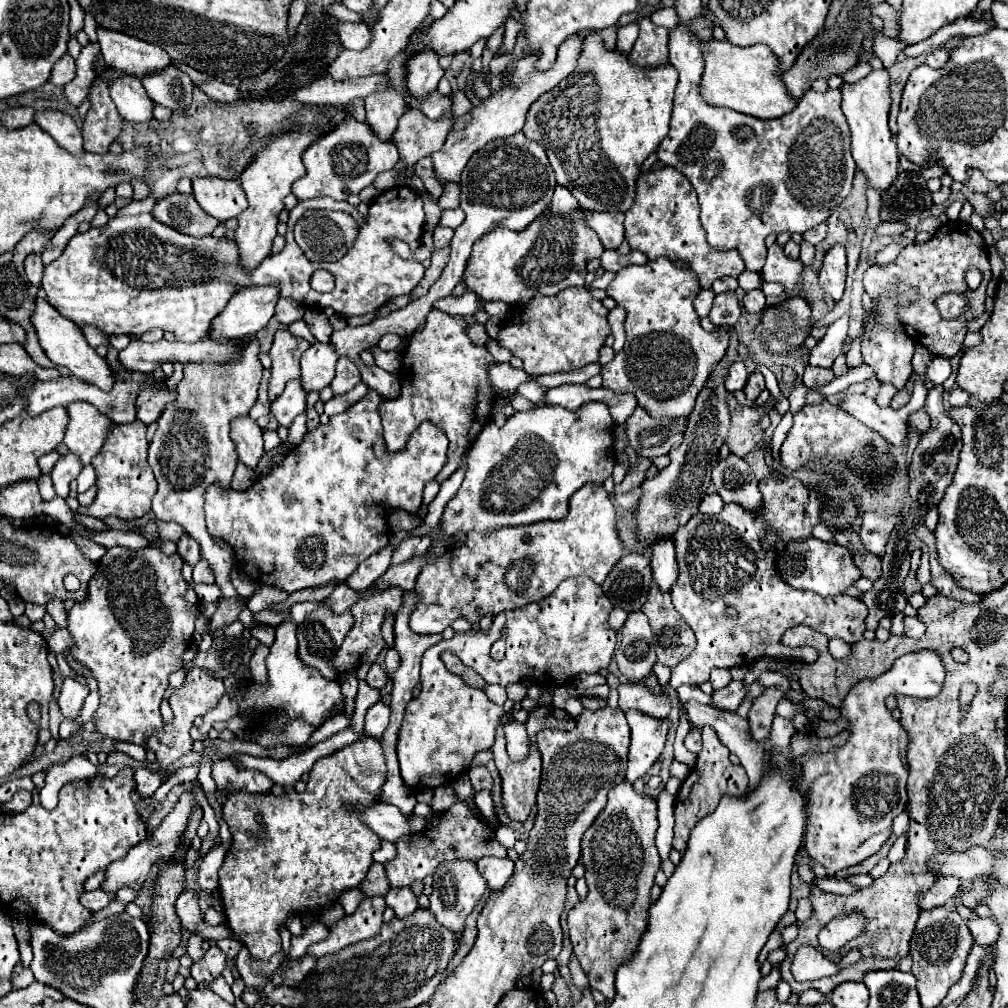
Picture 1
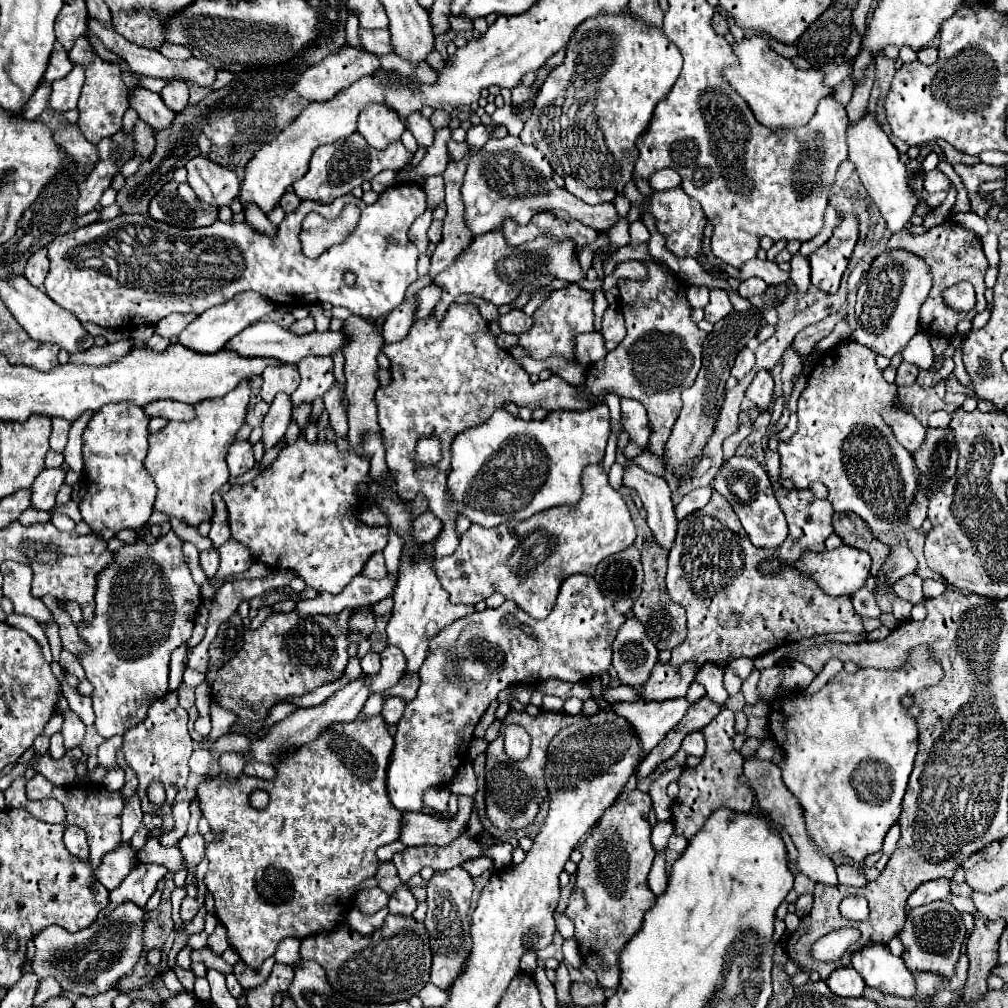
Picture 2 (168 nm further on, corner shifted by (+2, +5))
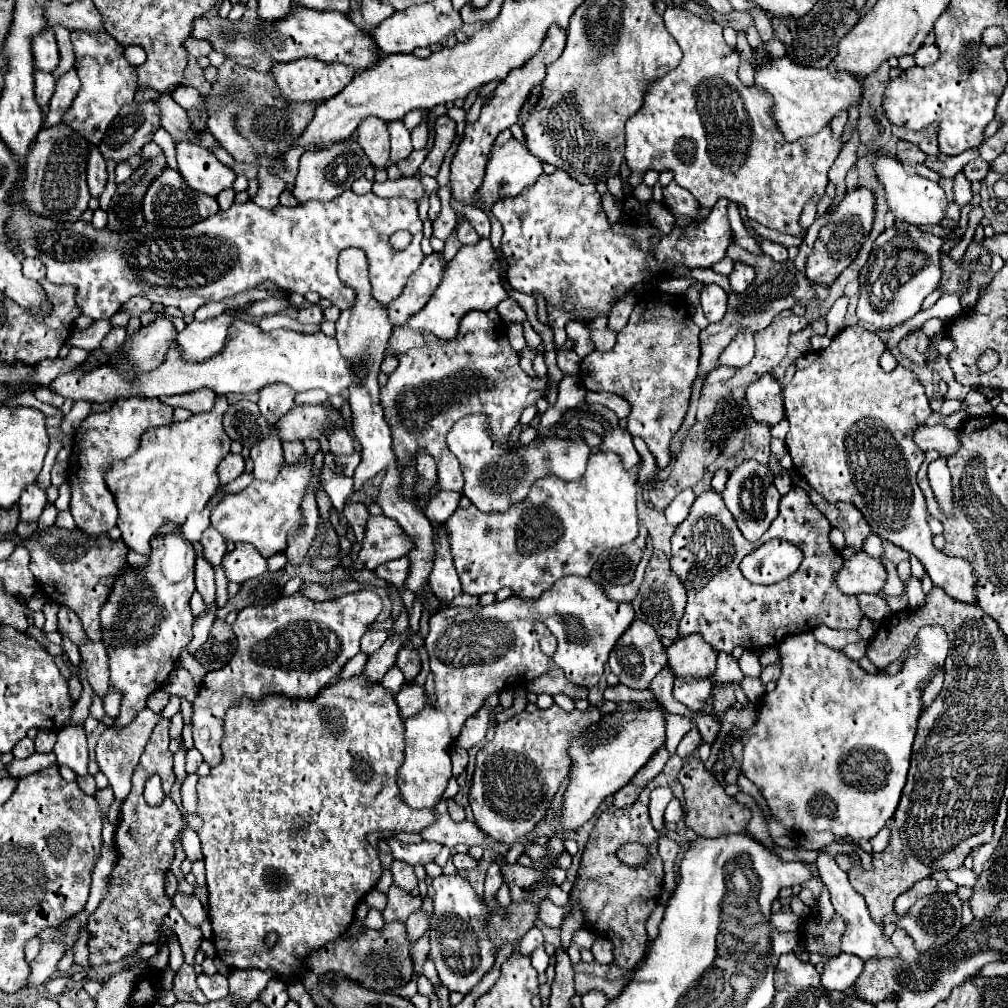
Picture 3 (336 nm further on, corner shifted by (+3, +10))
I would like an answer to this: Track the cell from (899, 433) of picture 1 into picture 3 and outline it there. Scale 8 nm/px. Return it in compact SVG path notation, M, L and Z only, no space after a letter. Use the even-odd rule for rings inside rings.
M919 426L913 432L913 442L923 450L939 450L941 456L949 456L955 454L955 450L959 450L959 442L957 442L957 430L949 430L945 426Z

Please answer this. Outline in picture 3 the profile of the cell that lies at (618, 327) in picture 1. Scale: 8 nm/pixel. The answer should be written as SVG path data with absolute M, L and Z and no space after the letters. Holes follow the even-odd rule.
M603 328L603 330L593 330L591 332L591 340L595 344L597 350L611 350L617 342L617 332L611 328Z

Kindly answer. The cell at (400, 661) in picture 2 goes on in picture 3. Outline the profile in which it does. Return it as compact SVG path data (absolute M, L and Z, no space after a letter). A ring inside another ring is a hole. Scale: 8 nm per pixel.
M401 648L397 652L397 660L395 660L395 666L403 672L405 680L413 680L419 670L421 670L421 658L417 654L417 650L407 650L407 648Z

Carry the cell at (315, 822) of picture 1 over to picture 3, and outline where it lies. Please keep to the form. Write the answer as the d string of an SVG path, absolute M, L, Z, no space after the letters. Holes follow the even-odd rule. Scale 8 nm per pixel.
M361 674L355 678L349 678L345 682L339 682L331 688L323 688L313 700L291 700L285 696L269 696L259 702L241 700L239 706L231 708L225 716L225 738L221 742L223 760L215 768L211 768L209 776L199 778L197 782L197 794L199 794L199 806L197 816L203 818L203 828L197 832L203 846L203 862L205 862L205 874L207 874L207 886L209 886L209 918L213 926L213 944L217 948L219 958L231 966L231 968L271 968L277 974L283 974L289 978L289 982L299 980L299 972L305 970L305 956L339 938L343 932L349 930L355 914L357 902L375 888L379 876L381 876L381 864L377 858L375 848L369 844L367 836L375 832L419 832L429 822L433 822L435 812L431 810L413 810L409 808L397 788L397 770L403 760L403 720L399 716L397 704L393 702L393 696L381 688L381 684L367 682ZM269 932L277 934L277 944L273 948L265 946L265 936Z

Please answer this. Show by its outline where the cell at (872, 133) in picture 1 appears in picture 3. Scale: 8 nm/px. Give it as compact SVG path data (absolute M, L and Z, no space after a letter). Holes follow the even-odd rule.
M877 152L875 154L875 162L873 162L873 170L877 180L883 184L885 188L885 198L887 198L887 206L889 212L895 214L897 220L903 220L907 224L939 224L947 206L947 198L943 188L937 182L931 182L927 178L921 178L917 174L909 174L903 164L887 152Z

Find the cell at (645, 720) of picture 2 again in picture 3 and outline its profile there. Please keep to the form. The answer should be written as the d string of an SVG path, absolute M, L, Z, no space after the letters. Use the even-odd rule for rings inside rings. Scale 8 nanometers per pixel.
M699 678L693 682L685 682L685 680L677 680L675 688L673 688L673 696L675 700L679 700L681 704L685 704L689 710L699 712L701 706L705 704L705 700L709 698L713 686L709 682L709 678Z

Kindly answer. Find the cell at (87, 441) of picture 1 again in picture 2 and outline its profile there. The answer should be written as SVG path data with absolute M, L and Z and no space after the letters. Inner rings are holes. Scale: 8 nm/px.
M86 411L86 415L80 415L70 427L68 445L64 449L64 461L76 473L82 473L82 467L84 467L84 461L82 461L82 433L84 433L88 421L92 419L92 415L94 415L92 411Z

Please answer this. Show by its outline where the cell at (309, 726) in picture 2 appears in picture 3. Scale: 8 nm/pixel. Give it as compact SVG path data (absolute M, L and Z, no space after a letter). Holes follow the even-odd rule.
M401 634L391 636L381 646L381 650L377 650L373 656L369 656L369 660L367 660L365 668L363 668L363 674L365 674L365 678L369 682L379 682L385 676L385 672L395 664L395 654L401 648L401 644L403 644Z

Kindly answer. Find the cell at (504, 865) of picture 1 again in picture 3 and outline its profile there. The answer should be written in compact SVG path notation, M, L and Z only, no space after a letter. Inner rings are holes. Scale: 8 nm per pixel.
M455 854L453 856L453 864L457 870L471 870L477 866L477 860L471 858L469 854Z

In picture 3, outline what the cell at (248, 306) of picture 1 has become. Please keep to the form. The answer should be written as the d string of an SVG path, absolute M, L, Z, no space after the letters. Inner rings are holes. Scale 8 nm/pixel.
M251 304L241 306L241 308L237 308L237 310L231 310L229 314L221 314L221 316L217 316L217 318L207 318L207 320L203 320L203 322L193 320L191 324L187 324L187 326L185 326L185 330L183 330L181 334L177 334L177 338L175 338L175 340L177 340L177 344L181 346L181 350L183 350L185 358L189 358L189 360L193 360L193 362L203 362L205 358L209 358L209 356L217 354L217 352L221 350L221 346L225 344L227 328L231 326L231 322L233 322L235 318L243 318L249 306L251 306Z

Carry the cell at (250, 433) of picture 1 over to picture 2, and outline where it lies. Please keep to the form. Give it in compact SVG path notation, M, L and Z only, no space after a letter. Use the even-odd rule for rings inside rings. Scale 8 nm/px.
M248 441L234 443L226 455L226 463L230 469L230 475L242 475L254 467L254 455L252 455L252 445Z

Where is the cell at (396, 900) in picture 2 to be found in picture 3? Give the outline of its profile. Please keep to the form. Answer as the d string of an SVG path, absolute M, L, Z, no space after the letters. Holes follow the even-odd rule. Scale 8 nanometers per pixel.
M391 886L387 892L387 906L383 910L383 918L385 922L393 922L393 920L405 922L407 916L419 908L421 908L419 896L413 896L397 886Z

